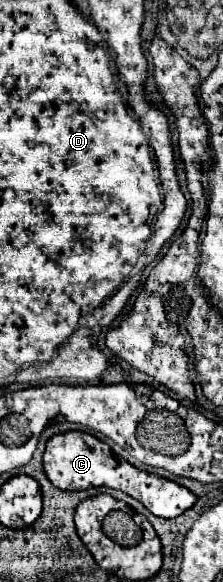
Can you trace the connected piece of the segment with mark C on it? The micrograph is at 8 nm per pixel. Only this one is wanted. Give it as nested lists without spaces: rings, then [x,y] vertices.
[[[70,430],[70,432],[52,436],[46,444],[42,462],[44,462],[44,472],[48,480],[60,490],[86,490],[90,486],[116,488],[136,498],[138,502],[142,502],[154,516],[160,516],[160,518],[176,518],[188,508],[192,508],[196,502],[196,496],[188,488],[172,480],[166,480],[158,474],[148,474],[144,470],[138,470],[136,466],[118,458],[108,448],[108,444],[100,442],[96,436],[88,432]]]

